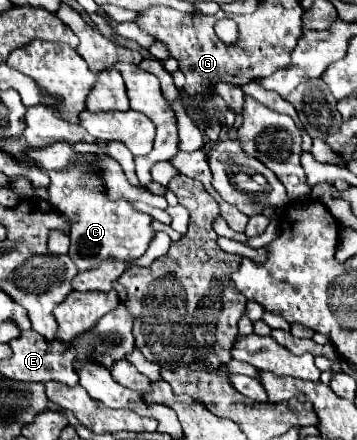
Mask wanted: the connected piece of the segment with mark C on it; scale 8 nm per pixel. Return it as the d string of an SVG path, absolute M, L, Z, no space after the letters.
M81 162L81 166L69 166L69 170L53 170L47 174L51 178L47 188L51 196L49 202L73 220L69 256L81 272L99 266L105 258L129 262L145 254L149 242L155 238L155 230L151 228L153 218L135 210L131 202L105 198L105 186L101 178L97 178L97 166Z

